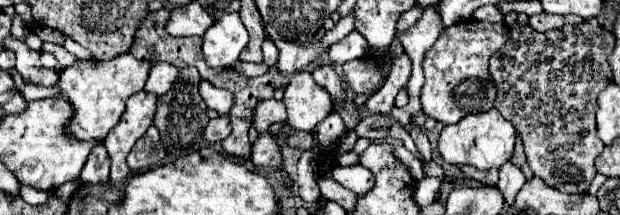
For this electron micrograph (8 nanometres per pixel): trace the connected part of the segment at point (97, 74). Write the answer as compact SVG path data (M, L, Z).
M131 52L119 54L111 60L77 60L67 66L59 76L59 86L75 108L73 120L67 124L67 134L81 140L103 140L119 122L127 98L143 90L151 66L153 62L141 62Z

